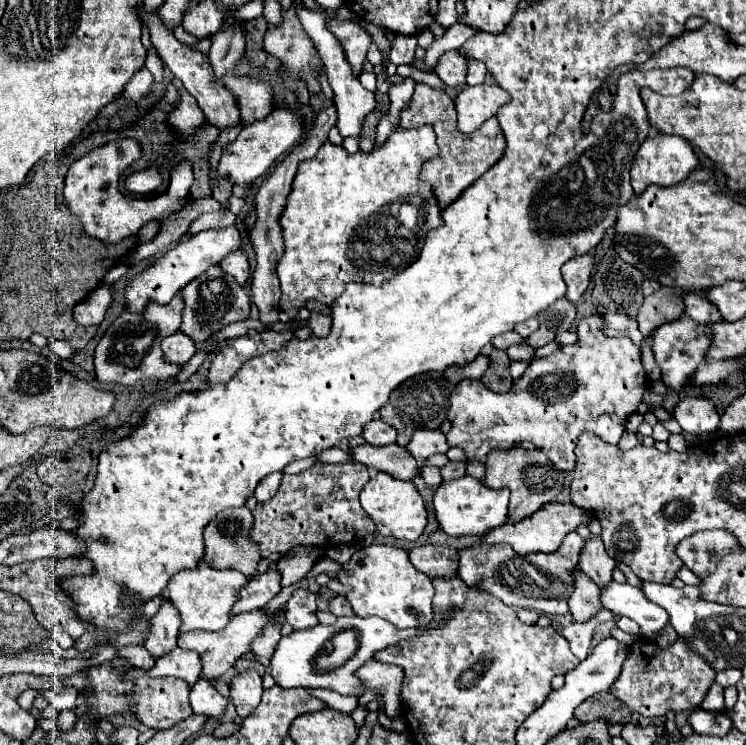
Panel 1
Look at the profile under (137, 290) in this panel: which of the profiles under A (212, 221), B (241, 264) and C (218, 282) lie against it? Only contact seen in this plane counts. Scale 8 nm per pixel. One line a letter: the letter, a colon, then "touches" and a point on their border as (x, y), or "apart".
A: touches (212, 229)
B: touches (229, 253)
C: touches (199, 275)

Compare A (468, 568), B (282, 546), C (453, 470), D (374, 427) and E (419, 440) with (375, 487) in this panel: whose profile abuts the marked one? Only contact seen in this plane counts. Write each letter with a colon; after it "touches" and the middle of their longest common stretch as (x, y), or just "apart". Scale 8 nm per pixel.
A: apart
B: touches (364, 509)
C: apart
D: apart
E: apart

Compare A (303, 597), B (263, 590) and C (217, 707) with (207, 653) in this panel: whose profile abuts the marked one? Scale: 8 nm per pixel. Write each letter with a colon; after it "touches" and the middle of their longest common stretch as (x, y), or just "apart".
A: touches (284, 614)
B: touches (247, 611)
C: touches (207, 679)

